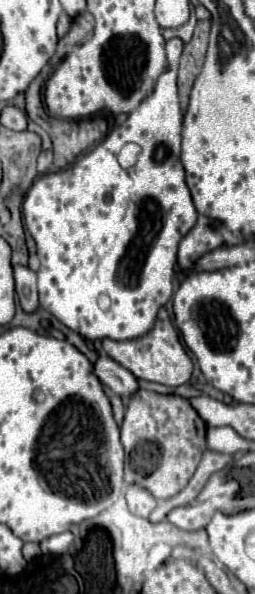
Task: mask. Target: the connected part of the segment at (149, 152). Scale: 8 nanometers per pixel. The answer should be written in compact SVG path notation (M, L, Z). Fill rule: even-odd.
M171 38L167 42L167 68L157 78L153 94L71 168L37 178L23 202L25 226L37 244L37 256L41 260L37 270L39 304L69 330L89 340L133 340L151 330L159 308L165 306L173 294L171 280L175 274L177 246L197 224L197 210L179 160L183 114L177 94L177 68L181 50L183 42ZM129 142L139 144L141 154L137 164L125 170L119 166L117 154L121 146Z

